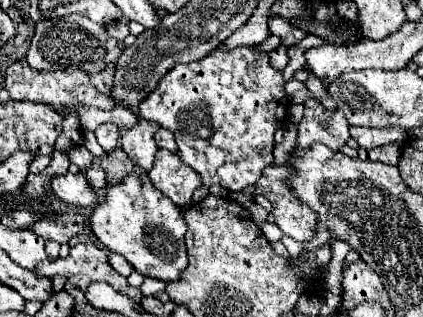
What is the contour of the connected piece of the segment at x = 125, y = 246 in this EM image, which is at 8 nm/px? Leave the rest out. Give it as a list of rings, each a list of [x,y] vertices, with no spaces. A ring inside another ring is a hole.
[[[134,166],[134,172],[124,176],[120,184],[106,184],[104,198],[90,214],[90,230],[108,250],[126,256],[144,276],[170,282],[176,280],[188,264],[184,248],[186,222],[182,210],[160,192],[154,192],[148,174],[140,166]]]

